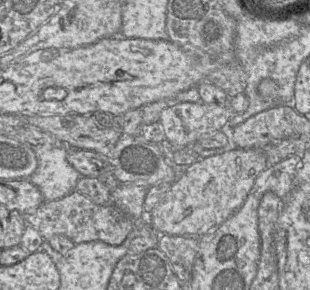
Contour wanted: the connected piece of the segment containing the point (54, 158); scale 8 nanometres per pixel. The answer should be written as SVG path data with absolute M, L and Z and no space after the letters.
M67 145L33 146L33 149L38 159L38 167L28 180L38 187L45 201L58 200L76 191L81 175L67 160L70 150Z

